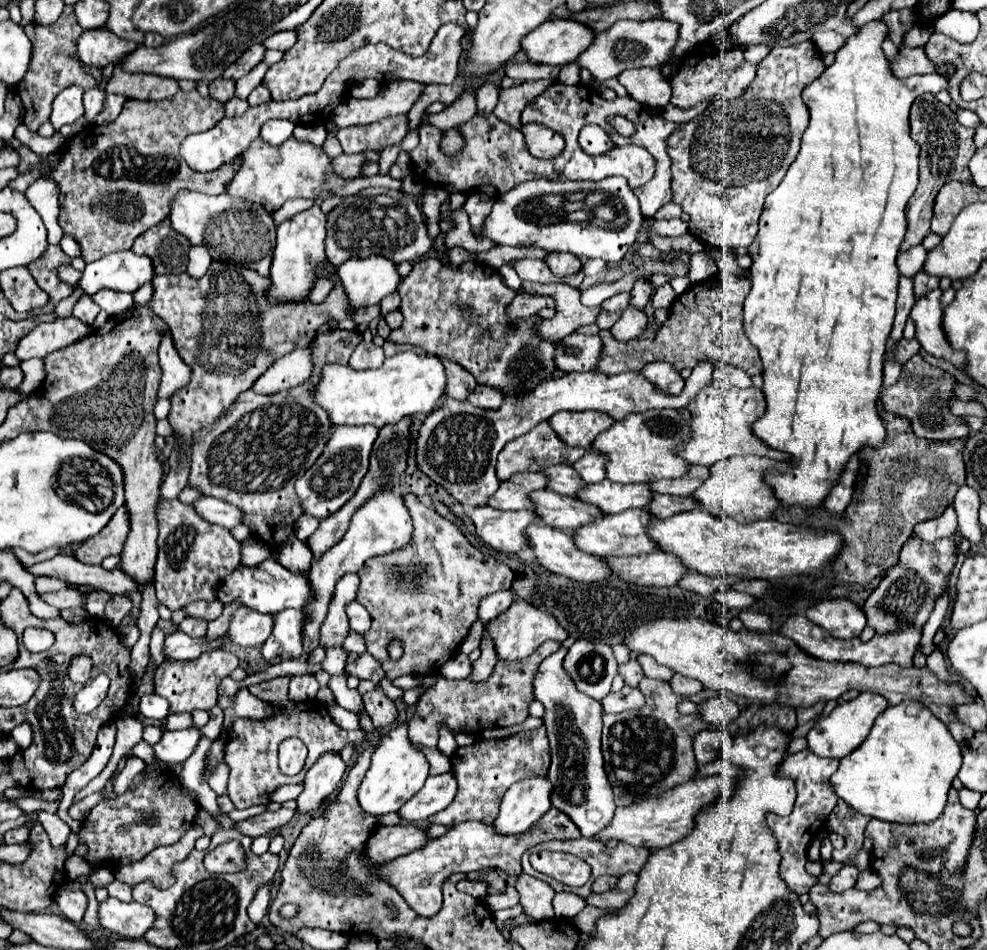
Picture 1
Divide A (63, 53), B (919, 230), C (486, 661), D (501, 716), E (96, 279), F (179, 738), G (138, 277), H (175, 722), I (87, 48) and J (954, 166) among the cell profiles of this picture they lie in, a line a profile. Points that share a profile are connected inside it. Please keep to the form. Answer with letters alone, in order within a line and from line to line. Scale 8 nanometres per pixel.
A
B J
C
D
E G
F
H
I

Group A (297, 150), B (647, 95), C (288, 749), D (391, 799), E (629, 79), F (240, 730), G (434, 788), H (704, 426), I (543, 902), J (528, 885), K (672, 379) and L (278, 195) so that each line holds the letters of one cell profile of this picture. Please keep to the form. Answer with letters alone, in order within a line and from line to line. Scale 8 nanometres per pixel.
A L
B E
C
D
F
G
H
I J
K

